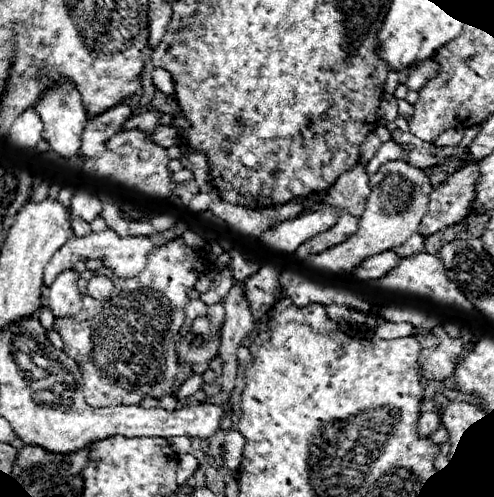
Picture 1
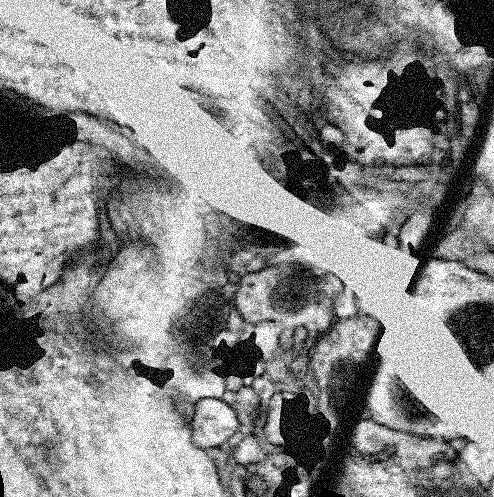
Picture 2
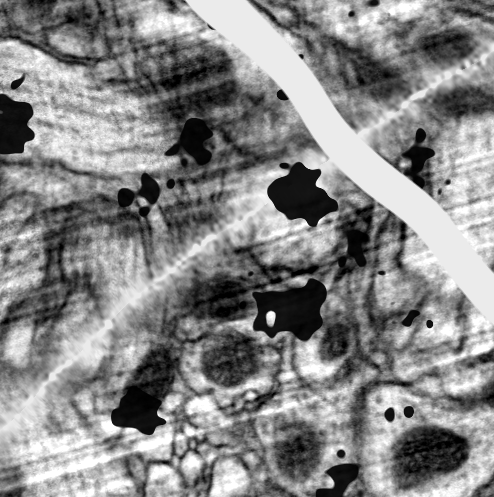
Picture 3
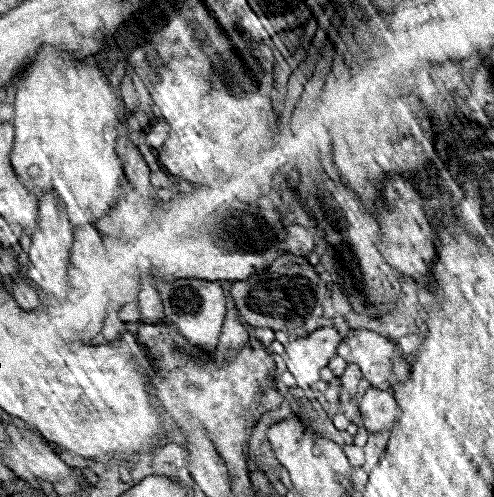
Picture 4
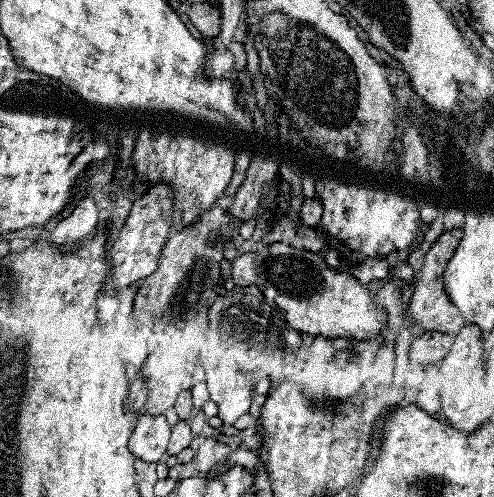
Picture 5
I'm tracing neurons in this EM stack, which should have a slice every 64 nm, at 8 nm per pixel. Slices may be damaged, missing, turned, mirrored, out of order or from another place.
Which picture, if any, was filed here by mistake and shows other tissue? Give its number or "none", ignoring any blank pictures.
1

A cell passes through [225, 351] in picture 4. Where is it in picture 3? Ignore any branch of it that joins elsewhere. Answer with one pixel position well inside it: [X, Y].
[288, 375]

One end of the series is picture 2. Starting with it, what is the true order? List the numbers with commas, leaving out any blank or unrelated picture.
2, 3, 5, 4

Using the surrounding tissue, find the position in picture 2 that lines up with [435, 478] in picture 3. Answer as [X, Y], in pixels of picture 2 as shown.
[489, 365]

